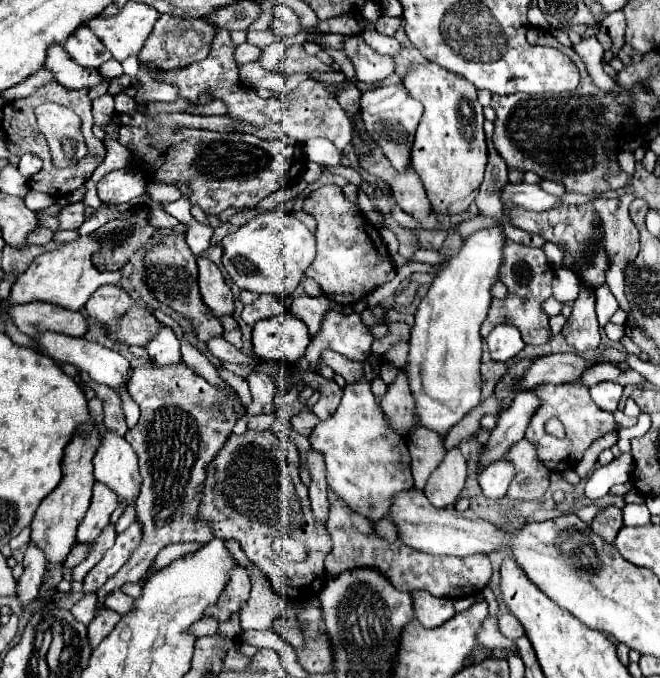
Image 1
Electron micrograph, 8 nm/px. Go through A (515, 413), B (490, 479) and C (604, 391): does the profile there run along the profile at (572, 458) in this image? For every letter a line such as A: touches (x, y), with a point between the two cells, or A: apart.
A: touches (534, 412)
B: apart
C: touches (596, 403)

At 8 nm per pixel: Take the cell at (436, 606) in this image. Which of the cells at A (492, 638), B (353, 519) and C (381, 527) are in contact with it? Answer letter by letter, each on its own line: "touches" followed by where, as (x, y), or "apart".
A: apart
B: touches (432, 594)
C: apart

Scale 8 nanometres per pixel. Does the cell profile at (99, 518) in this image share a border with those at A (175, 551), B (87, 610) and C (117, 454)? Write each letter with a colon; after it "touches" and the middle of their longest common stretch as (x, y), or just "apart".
A: apart
B: apart
C: touches (109, 490)

